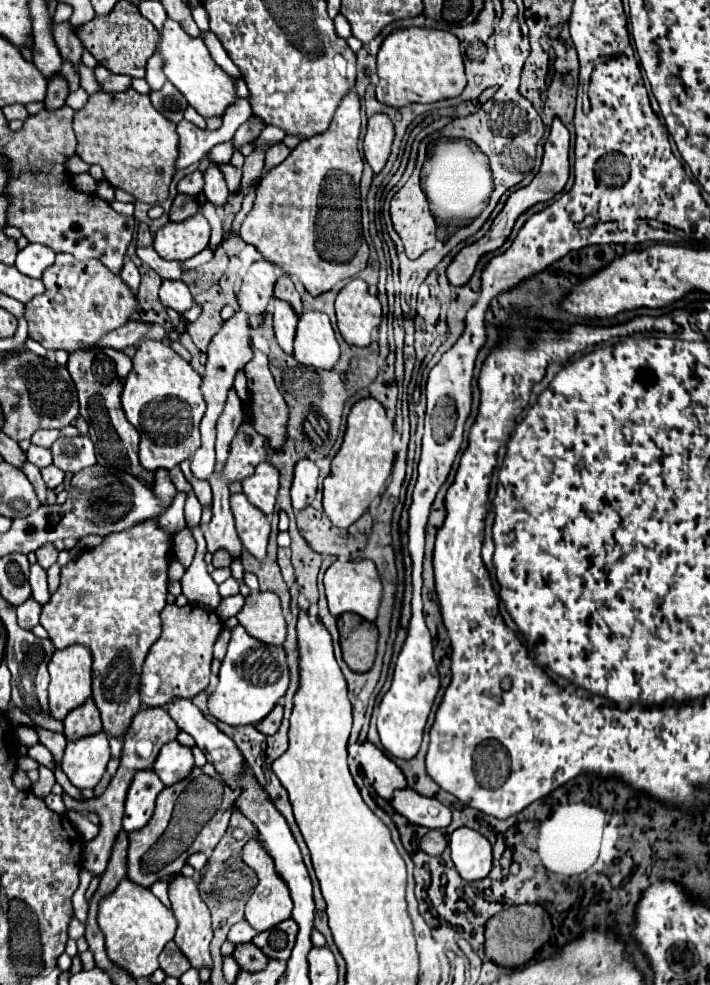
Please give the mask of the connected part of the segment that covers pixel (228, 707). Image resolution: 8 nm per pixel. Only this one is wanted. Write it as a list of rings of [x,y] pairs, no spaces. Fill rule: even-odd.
[[[237,625],[231,629],[231,643],[221,663],[219,685],[209,697],[209,713],[227,725],[257,725],[273,711],[287,687],[289,665],[283,649],[257,641],[255,637],[247,635],[241,625]]]

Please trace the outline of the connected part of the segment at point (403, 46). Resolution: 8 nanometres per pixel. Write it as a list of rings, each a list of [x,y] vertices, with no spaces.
[[[411,27],[393,31],[377,53],[379,83],[375,97],[389,107],[405,107],[409,103],[435,103],[457,97],[467,85],[459,41],[449,31]]]

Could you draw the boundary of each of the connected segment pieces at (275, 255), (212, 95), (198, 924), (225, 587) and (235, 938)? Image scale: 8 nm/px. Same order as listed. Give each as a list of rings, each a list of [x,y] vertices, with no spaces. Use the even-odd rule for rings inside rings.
[[[351,89],[351,93],[347,93],[347,97],[343,97],[343,101],[339,103],[339,109],[335,111],[335,117],[327,129],[327,133],[321,133],[319,137],[309,137],[307,141],[301,141],[293,153],[277,167],[273,167],[271,171],[265,173],[265,177],[261,179],[259,183],[259,189],[257,189],[257,199],[255,199],[255,205],[251,209],[251,213],[247,215],[245,221],[243,221],[239,235],[245,243],[253,245],[261,255],[263,259],[271,261],[273,265],[277,265],[285,275],[289,277],[295,277],[301,287],[305,291],[309,291],[313,297],[325,293],[325,291],[331,291],[335,283],[343,281],[343,279],[349,279],[349,277],[355,277],[357,273],[361,273],[367,265],[367,259],[369,259],[369,247],[367,247],[367,241],[363,239],[363,233],[361,233],[361,201],[359,201],[359,179],[361,179],[361,171],[363,171],[363,159],[359,155],[359,149],[357,149],[357,139],[359,139],[359,125],[361,125],[361,119],[359,119],[359,95],[357,91]],[[317,211],[319,211],[319,251],[317,251]]]
[[[173,19],[165,21],[163,33],[161,33],[161,43],[159,43],[159,53],[165,59],[165,75],[167,79],[185,95],[189,105],[201,115],[201,117],[223,117],[229,105],[235,103],[237,91],[235,91],[235,81],[213,61],[209,55],[205,43],[201,37],[193,39],[189,37],[179,23]]]
[[[177,875],[171,885],[169,885],[169,899],[171,899],[171,905],[173,905],[173,915],[177,919],[177,933],[175,933],[175,945],[181,949],[183,957],[187,957],[187,961],[191,963],[193,969],[211,969],[213,961],[211,961],[211,955],[209,955],[209,943],[211,943],[211,937],[213,937],[213,929],[211,929],[211,915],[209,915],[209,909],[207,905],[203,903],[203,899],[199,897],[199,891],[197,891],[197,883],[193,879],[187,879],[187,877],[181,877]]]
[[[229,577],[227,581],[223,581],[223,583],[219,585],[219,595],[221,595],[221,597],[231,597],[231,595],[235,595],[235,593],[239,593],[239,583],[237,583],[233,577]]]
[[[239,921],[239,923],[235,923],[235,925],[231,927],[227,939],[237,945],[237,943],[249,943],[255,935],[257,935],[257,931],[255,931],[247,921]]]

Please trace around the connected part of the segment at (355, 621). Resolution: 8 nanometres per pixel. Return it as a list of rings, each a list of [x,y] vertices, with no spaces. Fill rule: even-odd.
[[[343,613],[337,619],[337,627],[341,635],[339,643],[343,661],[349,665],[349,669],[357,673],[365,673],[367,669],[371,669],[377,655],[377,625],[355,613]]]

